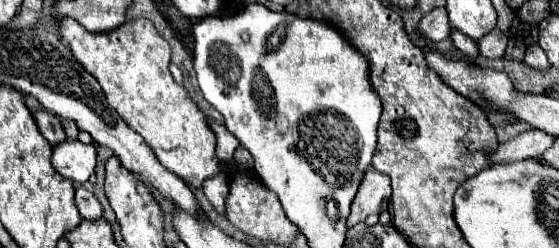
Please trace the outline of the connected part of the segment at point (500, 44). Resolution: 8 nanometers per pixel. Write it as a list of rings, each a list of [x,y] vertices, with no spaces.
[[[496,27],[496,29],[492,29],[486,37],[482,37],[480,39],[480,53],[484,55],[484,57],[504,57],[504,51],[506,51],[508,45],[508,37]]]

